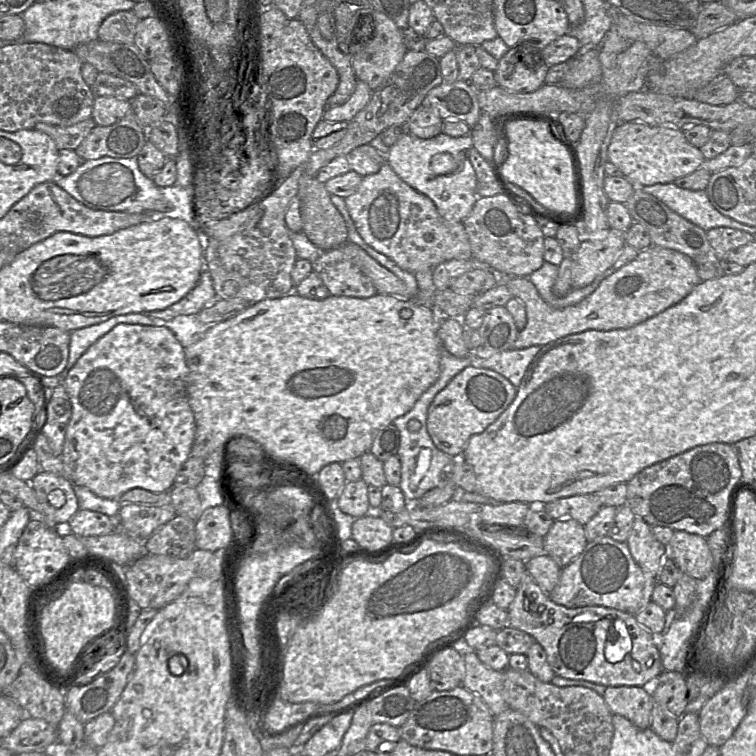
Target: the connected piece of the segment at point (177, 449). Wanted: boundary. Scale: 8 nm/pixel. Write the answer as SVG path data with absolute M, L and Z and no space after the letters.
M119 324L92 344L77 360L62 382L72 404L72 415L67 425L61 459L70 469L70 481L73 485L84 486L96 495L110 499L119 499L125 492L134 488L142 488L155 493L170 491L175 485L179 470L191 455L196 433L195 417L187 392L188 376L189 367L185 347L167 327Z

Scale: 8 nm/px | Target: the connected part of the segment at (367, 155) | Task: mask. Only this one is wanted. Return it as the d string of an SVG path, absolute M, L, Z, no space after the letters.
M378 134L373 139L373 146L364 144L354 148L346 155L351 170L363 177L377 173L385 163L384 155L387 154L390 147L384 144Z

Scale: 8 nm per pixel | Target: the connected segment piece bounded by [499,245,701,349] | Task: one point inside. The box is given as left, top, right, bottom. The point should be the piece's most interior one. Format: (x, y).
(658, 278)

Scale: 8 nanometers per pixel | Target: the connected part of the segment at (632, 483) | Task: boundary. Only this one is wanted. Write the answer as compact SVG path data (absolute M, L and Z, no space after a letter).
M725 443L701 445L637 473L627 482L625 505L650 526L665 526L675 531L681 530L707 538L715 530L723 528L728 500L736 487L742 483L741 479L741 467L732 445Z

